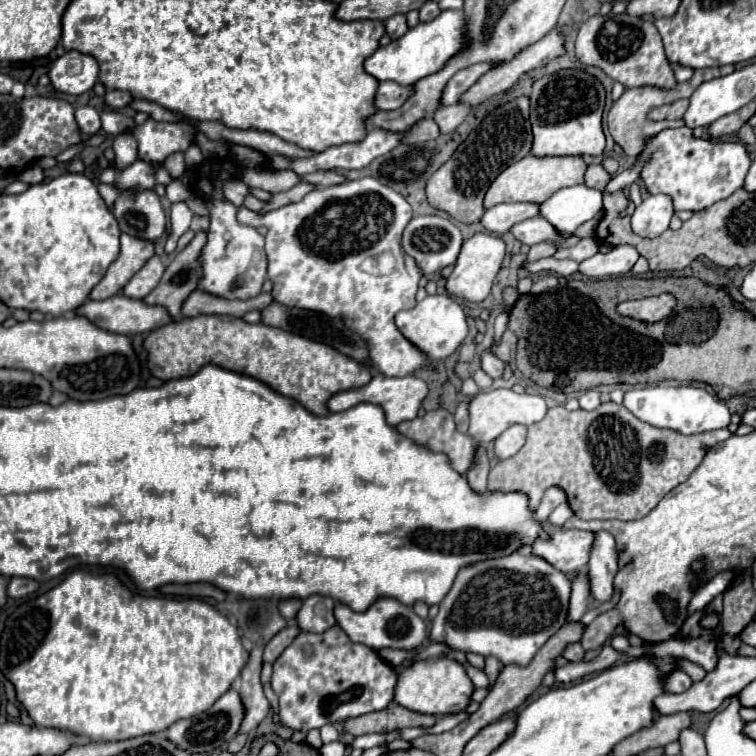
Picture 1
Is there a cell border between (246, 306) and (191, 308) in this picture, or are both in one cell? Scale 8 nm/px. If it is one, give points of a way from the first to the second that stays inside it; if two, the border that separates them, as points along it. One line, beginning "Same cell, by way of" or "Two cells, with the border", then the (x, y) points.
Same cell, by way of (218, 306)

